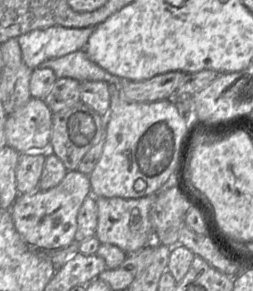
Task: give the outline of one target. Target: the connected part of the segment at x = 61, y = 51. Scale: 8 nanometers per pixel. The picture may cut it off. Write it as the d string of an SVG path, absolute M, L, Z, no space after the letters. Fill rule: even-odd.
M52 26L20 35L17 40L21 48L22 61L33 70L46 60L83 50L93 30L94 27Z

